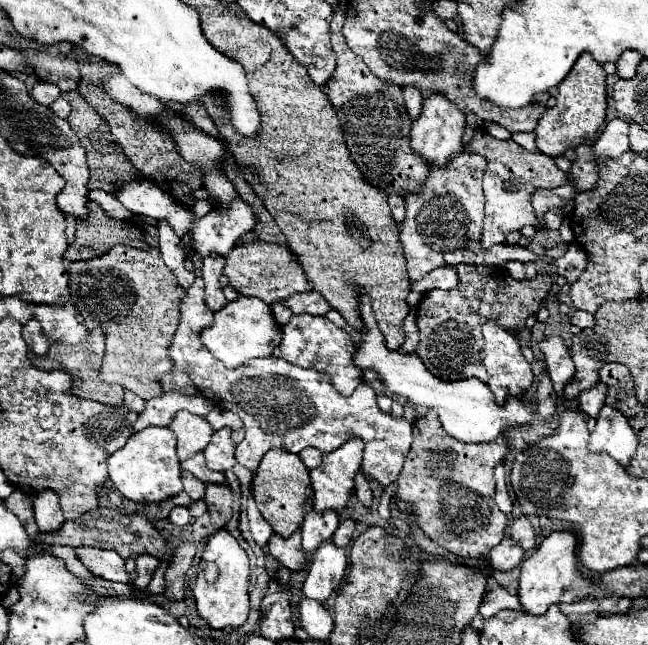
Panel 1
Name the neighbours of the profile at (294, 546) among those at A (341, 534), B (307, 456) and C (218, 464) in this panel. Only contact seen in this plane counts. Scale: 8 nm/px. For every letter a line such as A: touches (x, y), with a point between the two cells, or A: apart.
A: apart
B: apart
C: apart

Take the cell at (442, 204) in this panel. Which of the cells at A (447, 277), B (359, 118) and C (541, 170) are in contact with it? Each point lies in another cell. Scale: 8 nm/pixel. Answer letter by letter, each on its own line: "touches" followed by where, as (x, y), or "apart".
A: touches (433, 270)
B: touches (421, 186)
C: touches (484, 169)

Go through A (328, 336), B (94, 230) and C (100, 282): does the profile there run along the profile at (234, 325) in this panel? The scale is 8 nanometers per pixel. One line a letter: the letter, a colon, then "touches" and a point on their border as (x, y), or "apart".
A: touches (280, 337)
B: apart
C: apart

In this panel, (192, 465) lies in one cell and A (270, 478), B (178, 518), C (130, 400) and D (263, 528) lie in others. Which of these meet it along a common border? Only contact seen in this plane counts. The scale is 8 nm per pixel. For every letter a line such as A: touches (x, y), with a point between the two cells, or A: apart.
A: apart
B: apart
C: apart
D: apart

